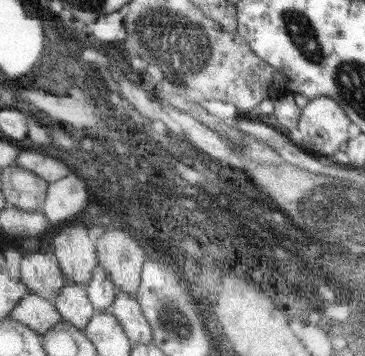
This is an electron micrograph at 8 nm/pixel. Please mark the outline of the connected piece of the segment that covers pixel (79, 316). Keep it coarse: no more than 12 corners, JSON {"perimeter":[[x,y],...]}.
{"perimeter":[[67,282],[54,303],[82,330],[96,313],[86,284]]}

